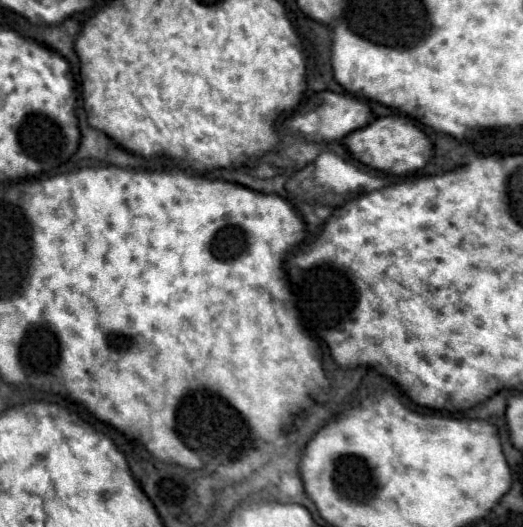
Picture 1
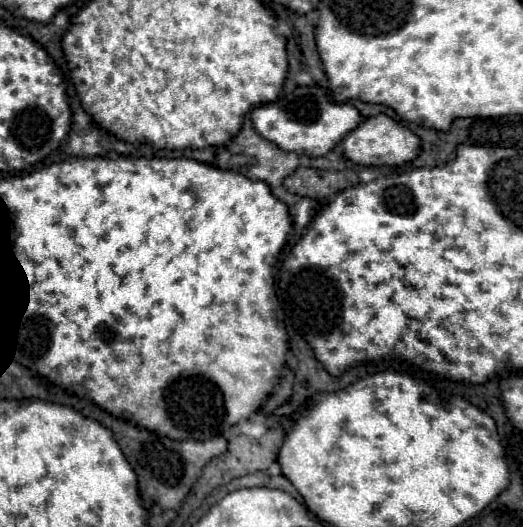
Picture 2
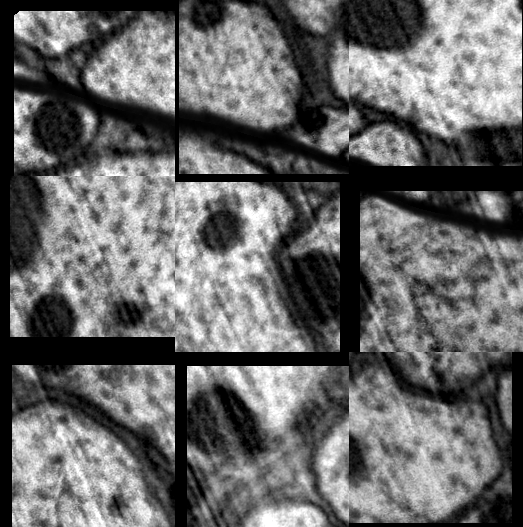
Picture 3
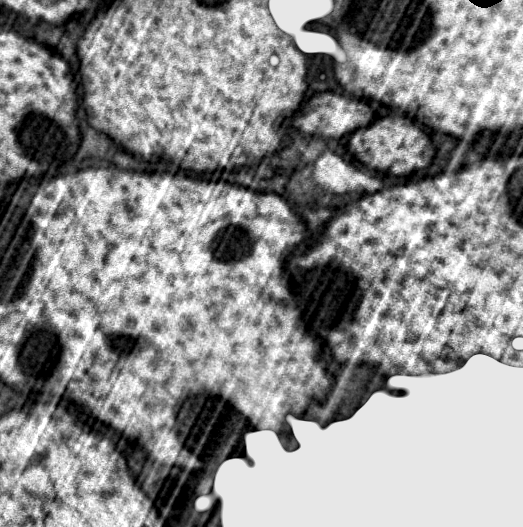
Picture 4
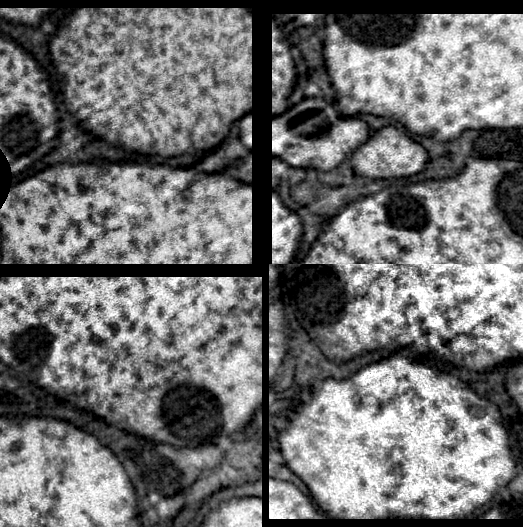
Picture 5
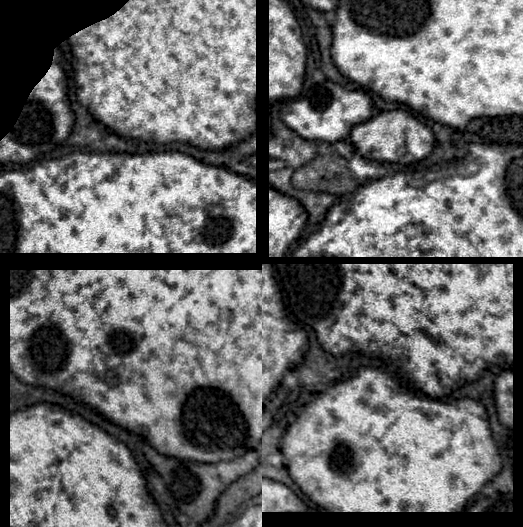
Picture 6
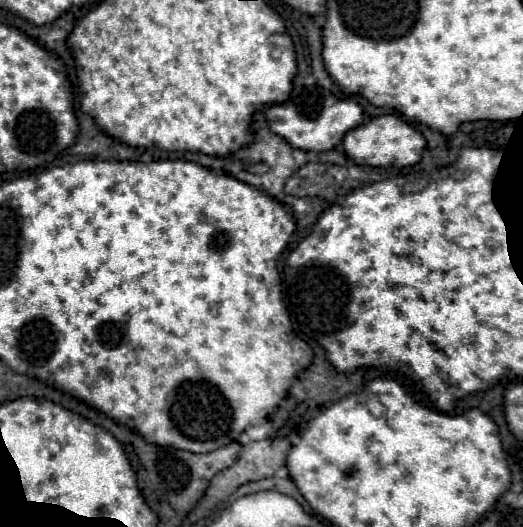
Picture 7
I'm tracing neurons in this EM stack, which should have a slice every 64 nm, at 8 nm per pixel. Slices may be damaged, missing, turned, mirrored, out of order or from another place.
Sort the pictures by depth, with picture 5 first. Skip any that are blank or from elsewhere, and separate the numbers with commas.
5, 2, 7, 6, 3, 1, 4

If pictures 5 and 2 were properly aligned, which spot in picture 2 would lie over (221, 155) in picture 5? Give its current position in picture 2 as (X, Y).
(231, 147)

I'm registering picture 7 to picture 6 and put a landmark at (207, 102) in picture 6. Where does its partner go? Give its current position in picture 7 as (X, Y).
(213, 113)

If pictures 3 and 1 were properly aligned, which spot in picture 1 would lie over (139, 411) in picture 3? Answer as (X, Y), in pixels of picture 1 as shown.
(125, 407)

